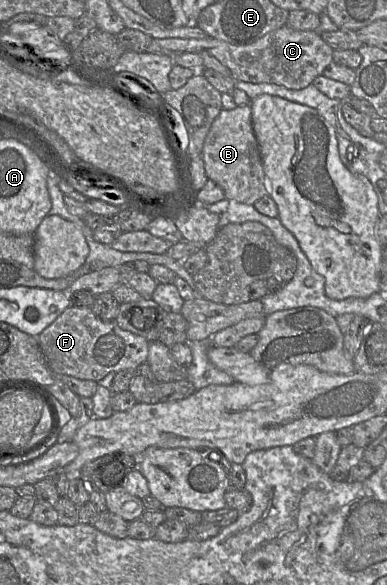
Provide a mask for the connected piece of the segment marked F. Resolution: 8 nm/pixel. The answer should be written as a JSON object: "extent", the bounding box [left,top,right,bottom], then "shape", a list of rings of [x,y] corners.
{"extent":[37,306,150,382],"shape":[[[69,306],[37,336],[46,363],[55,376],[68,375],[98,382],[111,372],[135,370],[147,361],[150,342],[121,329],[115,321],[102,321],[91,307]]]}

